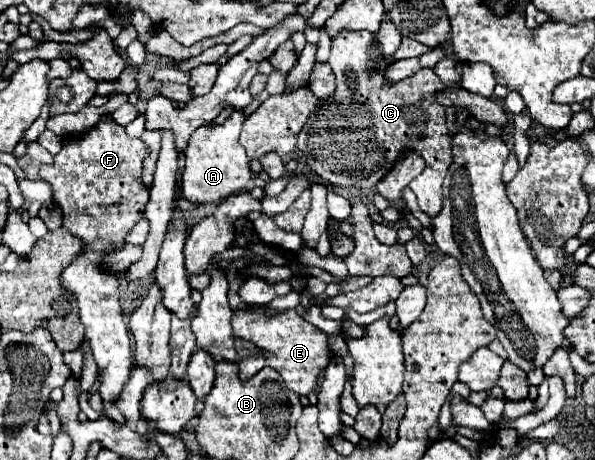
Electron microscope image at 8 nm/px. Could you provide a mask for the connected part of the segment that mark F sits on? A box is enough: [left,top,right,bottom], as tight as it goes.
[38,114,150,424]

